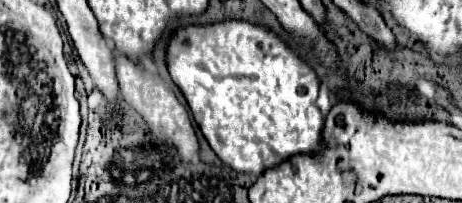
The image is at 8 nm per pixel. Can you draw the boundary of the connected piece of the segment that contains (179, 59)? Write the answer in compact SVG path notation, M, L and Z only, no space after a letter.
M247 20L181 26L173 32L165 46L165 62L171 80L183 92L209 146L219 160L237 172L251 172L259 176L265 168L273 168L293 154L319 150L323 114L317 108L317 72L273 30L261 24L249 24Z

